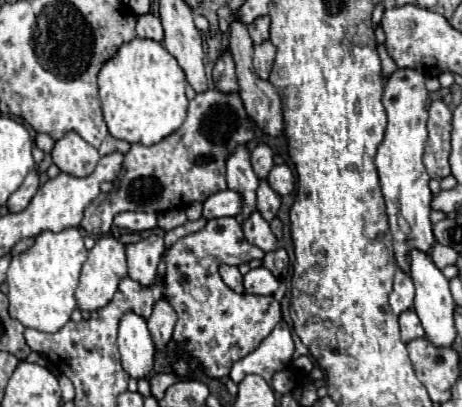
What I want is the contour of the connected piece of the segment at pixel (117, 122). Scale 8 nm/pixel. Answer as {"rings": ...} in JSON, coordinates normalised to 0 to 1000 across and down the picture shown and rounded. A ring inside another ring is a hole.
{"rings":[[[292,91],[266,106],[245,145],[214,174],[214,238],[236,327],[275,351],[335,356],[383,322],[405,283],[400,179],[383,145],[331,96]]]}

